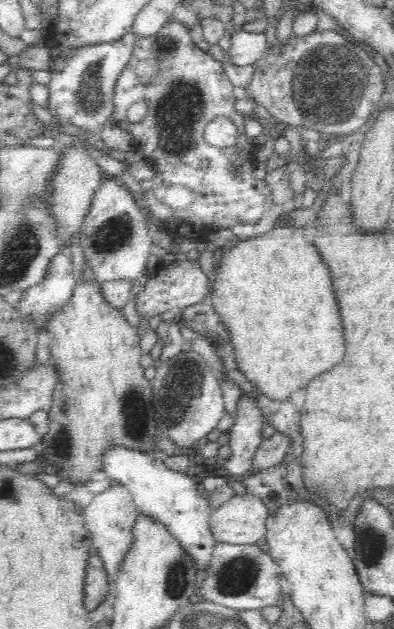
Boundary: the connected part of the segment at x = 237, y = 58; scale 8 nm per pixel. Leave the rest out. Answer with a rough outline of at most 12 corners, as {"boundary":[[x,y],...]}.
{"boundary":[[239,29],[232,32],[227,53],[232,63],[254,63],[268,43]]}

